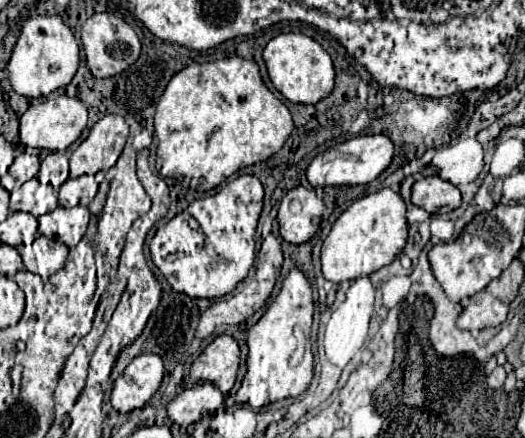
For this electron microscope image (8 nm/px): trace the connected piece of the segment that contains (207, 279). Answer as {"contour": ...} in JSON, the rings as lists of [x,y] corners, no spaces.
{"contour":[[[237,176],[217,194],[195,200],[165,226],[159,226],[149,250],[167,284],[191,298],[229,294],[255,262],[255,228],[263,208],[263,186],[255,176]]]}

